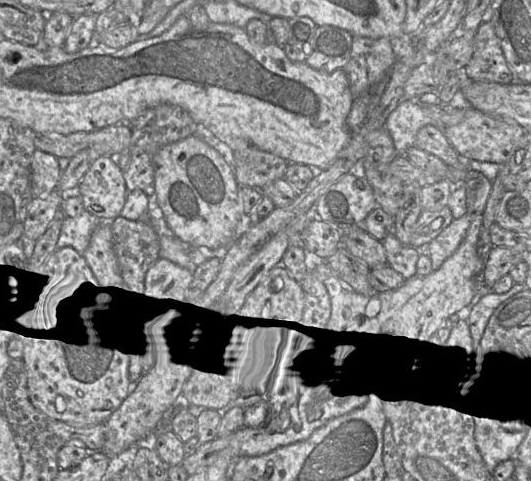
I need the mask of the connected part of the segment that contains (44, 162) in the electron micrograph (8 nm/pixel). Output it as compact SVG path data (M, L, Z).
M36 149L31 160L31 188L33 197L43 197L57 189L62 174L58 158Z

